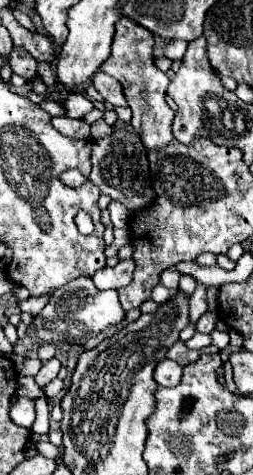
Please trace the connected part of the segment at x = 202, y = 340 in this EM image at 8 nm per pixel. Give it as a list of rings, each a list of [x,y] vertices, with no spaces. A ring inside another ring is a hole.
[[[196,333],[191,339],[185,342],[188,348],[193,350],[200,350],[211,344],[211,337],[209,334]]]

